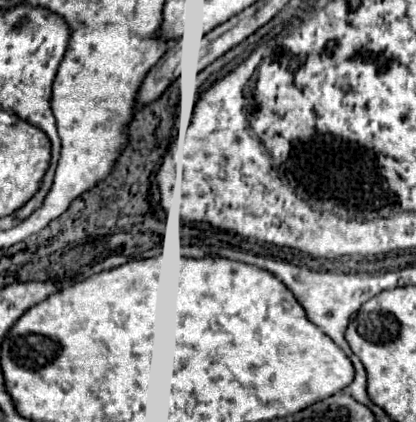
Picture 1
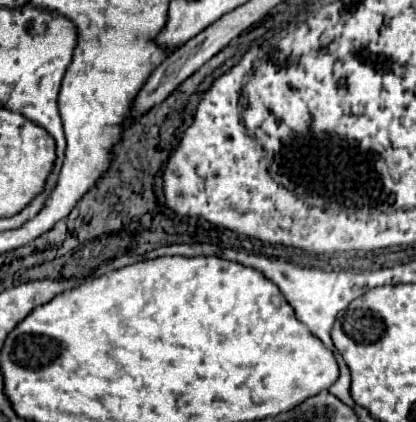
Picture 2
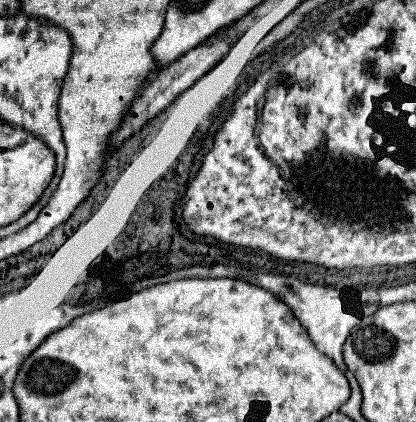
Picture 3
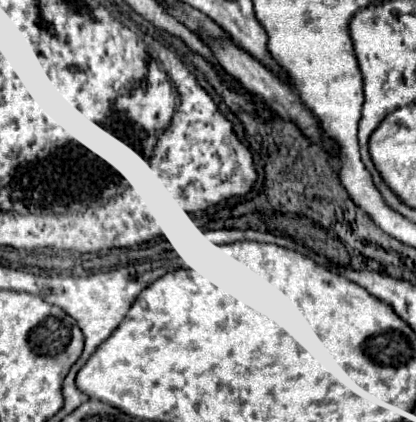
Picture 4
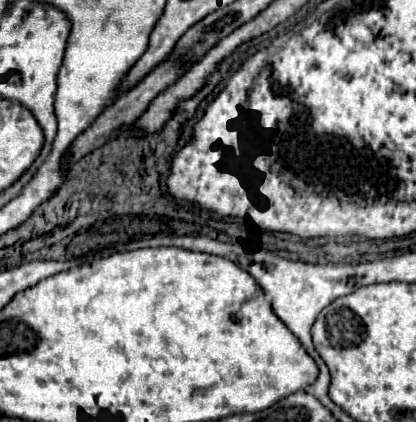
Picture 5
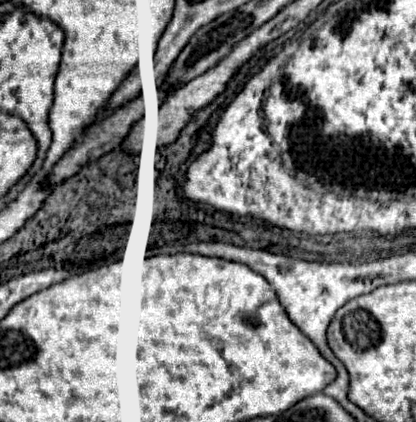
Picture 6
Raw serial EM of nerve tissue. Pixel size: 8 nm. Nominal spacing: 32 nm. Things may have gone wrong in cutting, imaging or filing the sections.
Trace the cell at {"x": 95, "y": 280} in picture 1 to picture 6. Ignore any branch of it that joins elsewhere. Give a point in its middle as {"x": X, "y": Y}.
{"x": 173, "y": 347}

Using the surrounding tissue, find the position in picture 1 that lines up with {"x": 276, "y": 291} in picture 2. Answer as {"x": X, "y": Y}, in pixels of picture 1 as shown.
{"x": 284, "y": 292}

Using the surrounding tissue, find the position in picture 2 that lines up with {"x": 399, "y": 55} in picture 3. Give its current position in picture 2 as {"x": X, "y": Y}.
{"x": 393, "y": 41}

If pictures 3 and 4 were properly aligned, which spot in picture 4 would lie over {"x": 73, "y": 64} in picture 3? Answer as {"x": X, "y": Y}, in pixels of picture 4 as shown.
{"x": 346, "y": 46}

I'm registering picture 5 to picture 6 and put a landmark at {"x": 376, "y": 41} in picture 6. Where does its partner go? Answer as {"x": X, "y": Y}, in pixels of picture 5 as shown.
{"x": 369, "y": 41}

